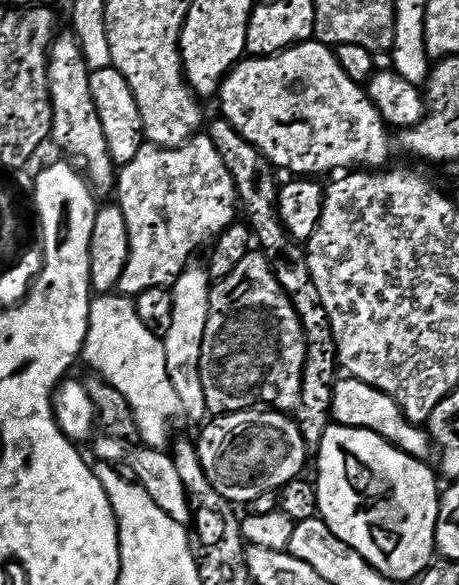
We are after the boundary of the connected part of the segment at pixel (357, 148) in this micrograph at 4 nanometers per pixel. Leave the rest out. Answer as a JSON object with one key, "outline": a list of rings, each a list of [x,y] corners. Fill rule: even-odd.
{"outline":[[[309,42],[306,44],[296,44],[292,48],[287,48],[285,52],[280,52],[276,56],[257,56],[255,58],[245,58],[229,72],[228,77],[224,79],[224,85],[220,87],[218,93],[218,101],[220,100],[220,108],[223,119],[230,122],[230,126],[234,126],[234,130],[238,130],[238,134],[242,134],[242,138],[246,138],[246,142],[250,142],[261,152],[269,162],[277,169],[292,172],[288,174],[299,174],[304,178],[312,178],[316,172],[332,172],[335,168],[344,168],[340,170],[380,170],[385,167],[384,164],[388,160],[388,155],[392,152],[392,144],[388,141],[390,129],[380,116],[376,105],[372,103],[367,91],[361,85],[355,84],[350,77],[347,76],[346,70],[342,70],[342,66],[338,66],[338,58],[335,51],[329,45],[319,42]]]}

